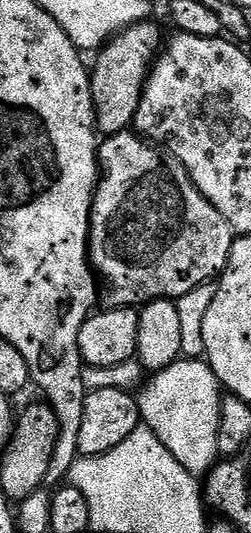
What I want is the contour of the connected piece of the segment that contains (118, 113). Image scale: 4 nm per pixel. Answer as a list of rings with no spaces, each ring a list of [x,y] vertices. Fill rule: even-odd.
[[[153,21],[133,23],[123,31],[118,31],[104,47],[96,52],[97,60],[91,63],[89,84],[93,98],[93,122],[98,136],[118,135],[133,127],[141,95],[145,91],[145,81],[163,47],[161,31]]]

